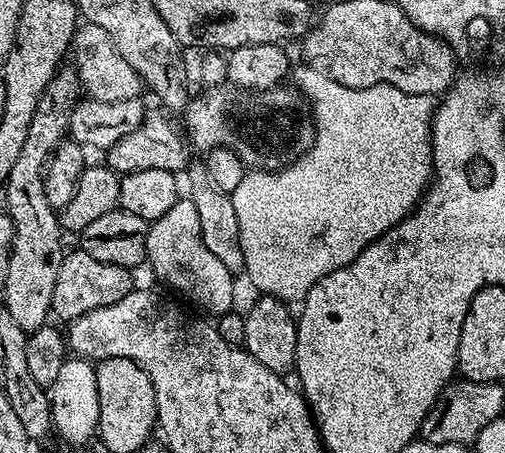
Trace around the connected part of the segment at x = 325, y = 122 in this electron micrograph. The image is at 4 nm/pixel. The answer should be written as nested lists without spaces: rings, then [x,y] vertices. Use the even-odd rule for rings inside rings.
[[[314,65],[306,67],[295,66],[292,79],[299,91],[306,97],[312,112],[312,126],[314,141],[304,154],[298,156],[293,163],[281,169],[250,169],[245,172],[240,185],[229,193],[232,205],[236,209],[236,217],[240,221],[250,219],[266,219],[266,223],[254,223],[248,227],[248,251],[253,256],[252,263],[255,267],[249,268],[250,279],[259,287],[262,295],[271,295],[273,299],[281,299],[287,305],[301,304],[305,299],[308,289],[320,281],[328,273],[348,265],[372,241],[376,241],[385,231],[394,227],[405,215],[409,215],[418,206],[431,178],[434,169],[432,145],[430,144],[430,121],[434,118],[435,100],[429,95],[409,95],[387,83],[372,85],[371,87],[345,87],[340,85],[325,70]]]

